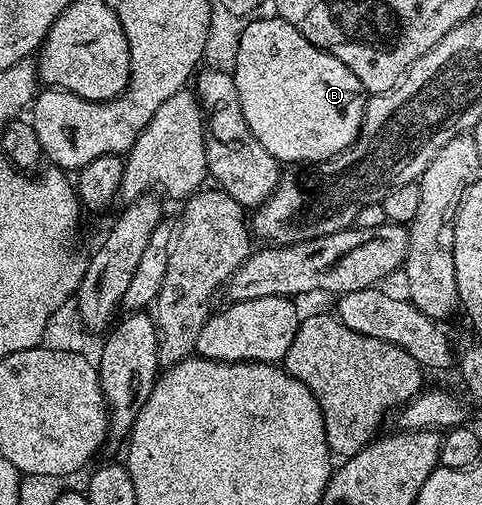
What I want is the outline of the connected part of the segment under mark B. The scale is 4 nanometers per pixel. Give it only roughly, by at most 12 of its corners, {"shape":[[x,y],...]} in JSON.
{"shape":[[282,17],[239,37],[241,111],[280,163],[357,139],[368,94]]}

